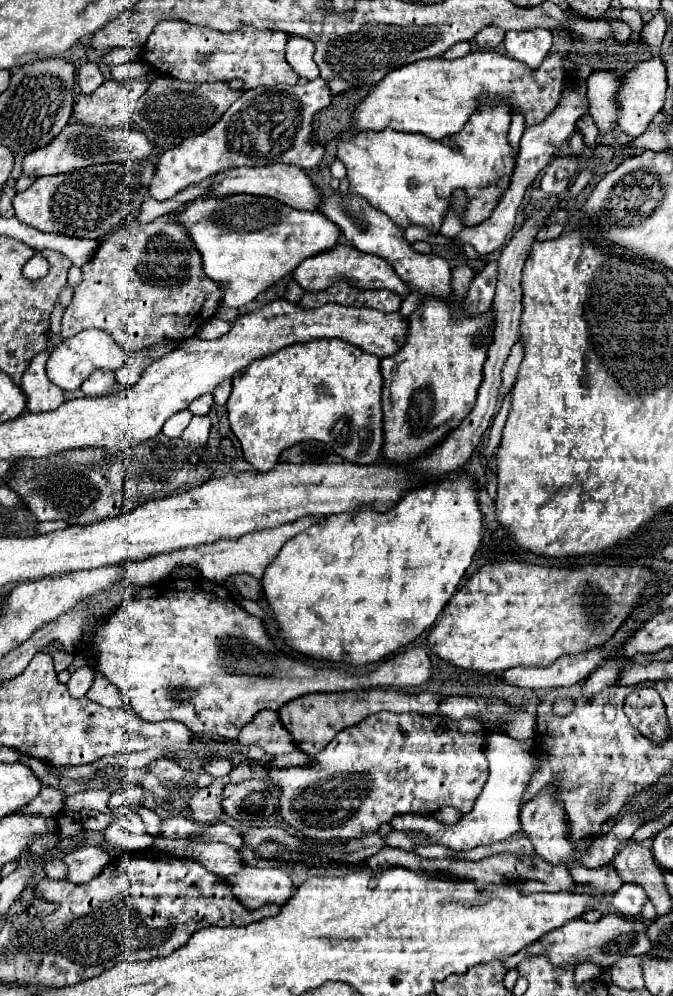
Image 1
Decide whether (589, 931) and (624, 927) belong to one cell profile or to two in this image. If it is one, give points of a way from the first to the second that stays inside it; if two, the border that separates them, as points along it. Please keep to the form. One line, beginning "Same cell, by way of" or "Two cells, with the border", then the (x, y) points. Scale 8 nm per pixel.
Same cell, by way of (607, 929)

